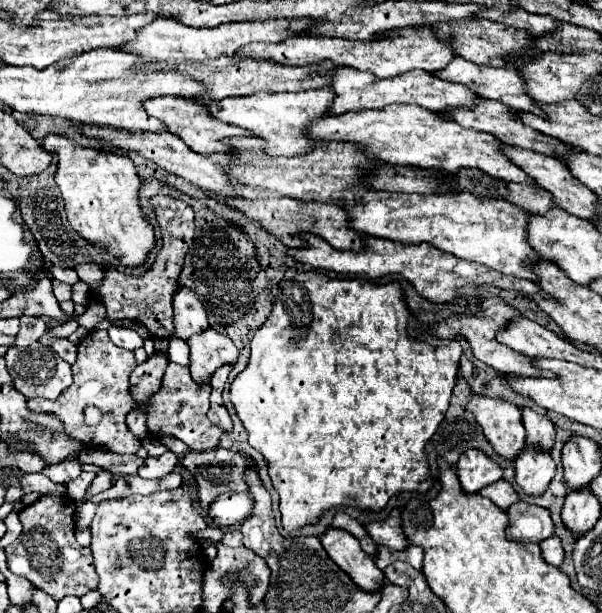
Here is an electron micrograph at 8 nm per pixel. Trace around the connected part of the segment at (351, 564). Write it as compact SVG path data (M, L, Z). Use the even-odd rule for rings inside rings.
M331 528L321 536L321 544L327 550L329 558L351 576L351 580L369 592L377 592L385 584L383 572L377 568L373 558L361 550L357 540L345 530Z

